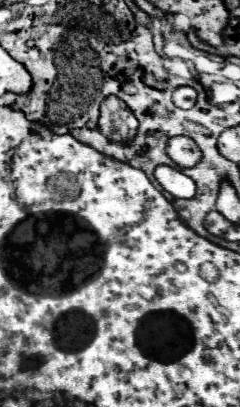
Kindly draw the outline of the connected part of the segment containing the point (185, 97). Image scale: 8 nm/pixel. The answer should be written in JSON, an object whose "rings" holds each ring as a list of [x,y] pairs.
{"rings":[[[182,86],[178,90],[174,90],[174,104],[178,108],[192,108],[196,104],[196,96],[198,92],[190,86]]]}

